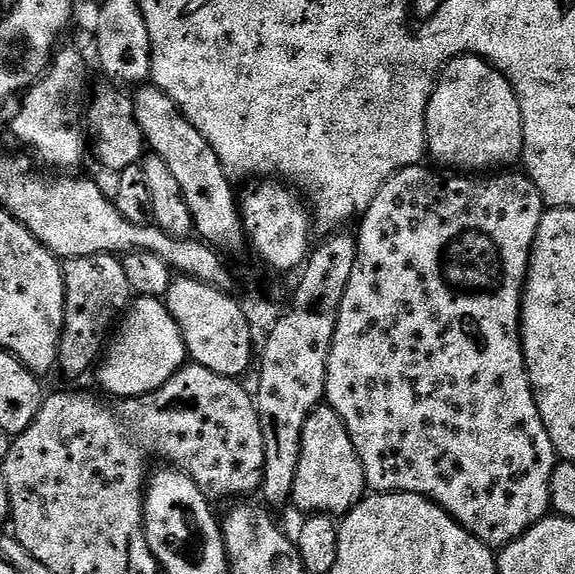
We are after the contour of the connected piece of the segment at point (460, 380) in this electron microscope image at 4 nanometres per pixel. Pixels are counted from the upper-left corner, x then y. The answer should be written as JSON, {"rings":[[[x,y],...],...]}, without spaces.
{"rings":[[[420,164],[397,171],[383,183],[373,204],[369,204],[361,216],[355,239],[357,260],[353,260],[353,276],[349,276],[345,296],[341,300],[337,332],[333,336],[327,365],[325,402],[335,409],[337,416],[341,416],[372,491],[419,494],[437,503],[446,514],[477,536],[477,540],[492,548],[502,548],[521,537],[530,526],[548,517],[552,509],[551,477],[557,455],[531,391],[531,381],[523,359],[523,340],[519,337],[519,311],[523,305],[527,267],[531,264],[531,245],[543,219],[545,203],[541,192],[537,192],[537,184],[533,184],[533,180],[523,172],[499,172],[494,176],[448,176],[435,170],[430,170],[427,164]]]}

